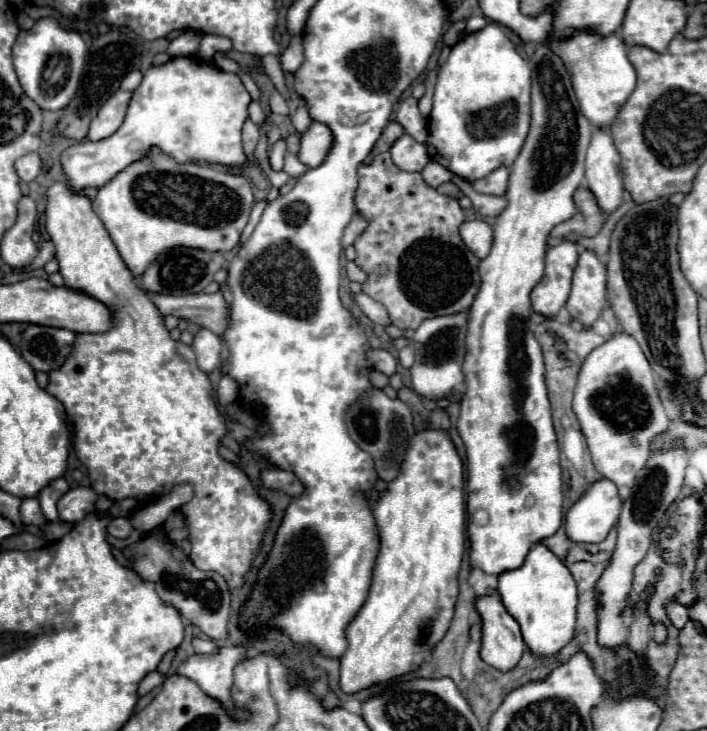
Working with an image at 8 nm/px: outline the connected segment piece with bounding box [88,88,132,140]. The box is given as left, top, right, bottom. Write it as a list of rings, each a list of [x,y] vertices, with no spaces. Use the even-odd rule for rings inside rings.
[[[116,90],[98,110],[96,118],[92,120],[90,124],[90,130],[88,130],[88,140],[102,140],[102,138],[108,138],[112,136],[120,124],[124,122],[124,116],[126,116],[126,108],[130,104],[130,98],[132,98],[132,92],[126,92],[126,90]]]

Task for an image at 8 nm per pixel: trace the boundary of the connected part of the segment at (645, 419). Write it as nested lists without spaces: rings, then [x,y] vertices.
[[[614,334],[610,336],[604,344],[594,348],[588,358],[584,360],[580,374],[578,374],[578,384],[574,388],[574,400],[572,400],[572,410],[580,422],[582,434],[586,438],[594,468],[608,480],[612,480],[618,486],[620,498],[626,500],[632,492],[632,486],[636,482],[636,474],[646,466],[650,454],[652,454],[652,440],[668,430],[670,424],[670,412],[656,388],[656,376],[646,360],[642,348],[638,342],[626,334]]]

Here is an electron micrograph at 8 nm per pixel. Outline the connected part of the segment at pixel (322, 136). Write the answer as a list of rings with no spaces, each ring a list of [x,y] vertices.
[[[312,122],[312,126],[300,136],[300,150],[296,156],[308,168],[316,168],[320,166],[320,162],[324,162],[330,146],[332,146],[332,132],[328,130],[328,126]]]

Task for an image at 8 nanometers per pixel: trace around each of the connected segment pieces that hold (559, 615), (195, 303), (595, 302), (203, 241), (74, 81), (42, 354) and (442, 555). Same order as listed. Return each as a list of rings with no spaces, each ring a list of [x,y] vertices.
[[[534,544],[524,564],[498,576],[498,594],[508,614],[520,624],[524,644],[534,656],[552,656],[574,638],[578,603],[577,584],[566,564],[544,544]]]
[[[214,292],[214,294],[186,294],[186,296],[150,294],[150,298],[164,316],[172,314],[172,316],[178,316],[178,318],[192,320],[198,326],[208,328],[218,336],[228,326],[230,308],[224,302],[220,292]]]
[[[582,252],[574,270],[572,292],[566,308],[574,320],[590,328],[606,306],[606,268],[594,252]]]
[[[152,146],[144,158],[132,162],[130,166],[120,170],[108,184],[98,188],[92,208],[106,226],[126,266],[132,270],[136,278],[140,278],[140,274],[148,268],[148,262],[152,262],[156,254],[162,254],[172,246],[188,246],[212,252],[228,252],[236,248],[240,232],[248,222],[252,204],[254,204],[252,186],[244,176],[226,174],[224,170],[218,170],[206,162],[178,164],[172,156]]]
[[[40,18],[30,30],[20,30],[12,46],[14,68],[24,94],[42,110],[60,110],[68,106],[82,78],[87,55],[88,47],[82,36],[76,30],[64,30],[54,18]]]
[[[30,324],[20,342],[20,354],[36,372],[52,372],[64,364],[76,334],[62,328]]]
[[[444,430],[418,432],[404,456],[400,474],[388,484],[372,514],[380,530],[380,552],[374,566],[370,594],[352,622],[346,626],[348,648],[340,658],[340,690],[356,694],[364,688],[404,676],[424,664],[434,646],[444,638],[458,596],[458,572],[466,548],[462,460]]]

